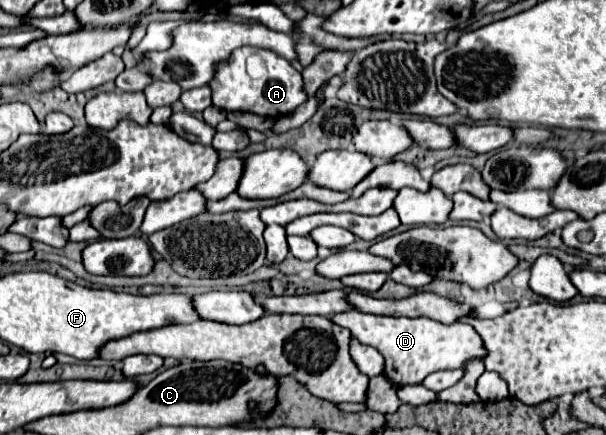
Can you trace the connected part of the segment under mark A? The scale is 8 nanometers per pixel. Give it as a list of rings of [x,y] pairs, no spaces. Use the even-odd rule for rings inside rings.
[[[240,47],[232,53],[228,63],[222,63],[210,81],[212,89],[212,103],[224,111],[246,111],[246,113],[256,113],[264,117],[282,117],[292,113],[298,105],[302,105],[308,95],[302,85],[302,75],[300,71],[280,57],[278,53],[272,53],[268,49],[260,47]],[[252,53],[258,53],[266,61],[266,75],[262,79],[252,79],[246,71],[246,61]]]

